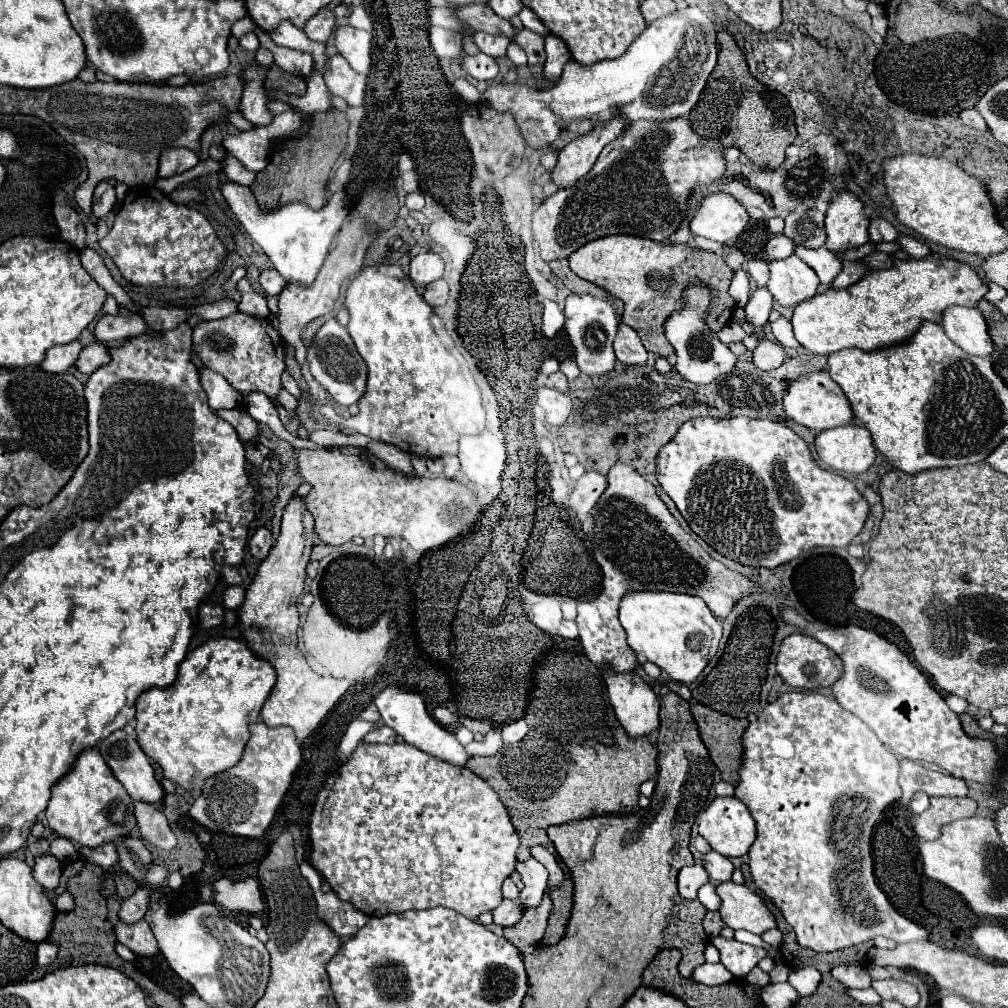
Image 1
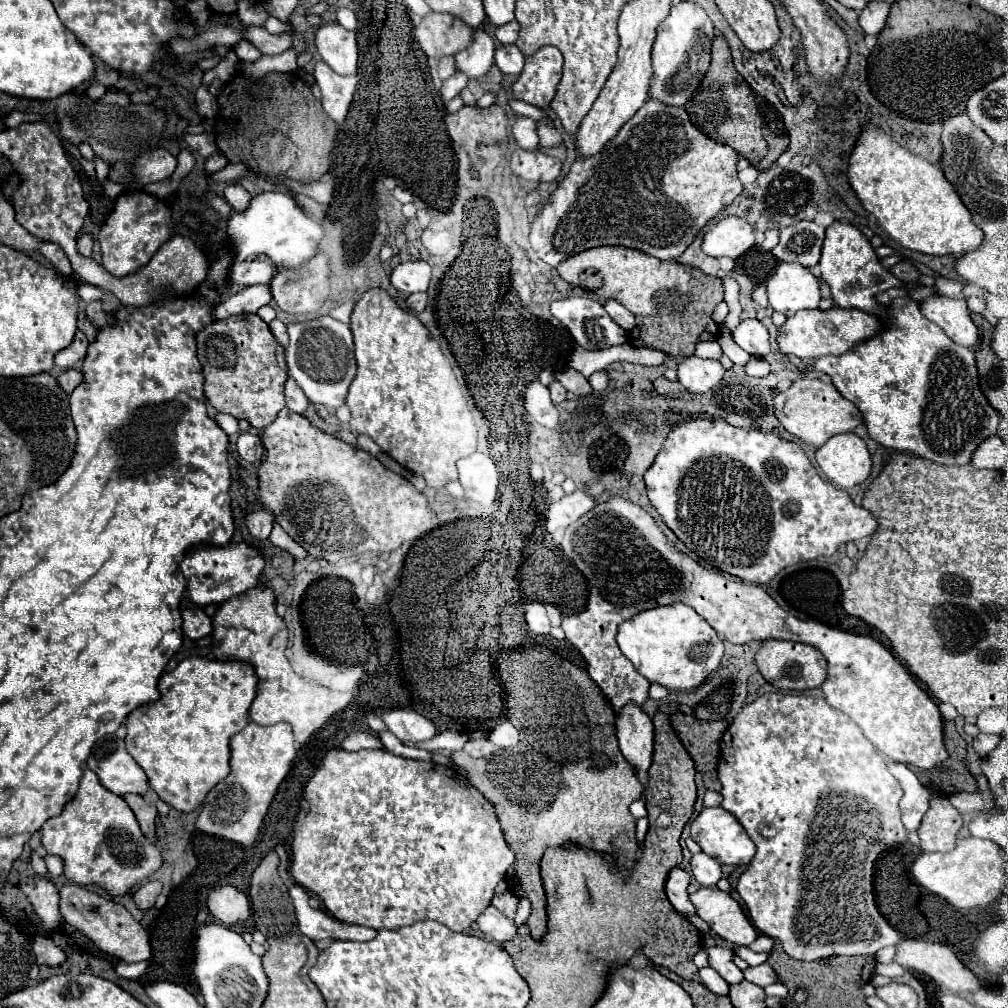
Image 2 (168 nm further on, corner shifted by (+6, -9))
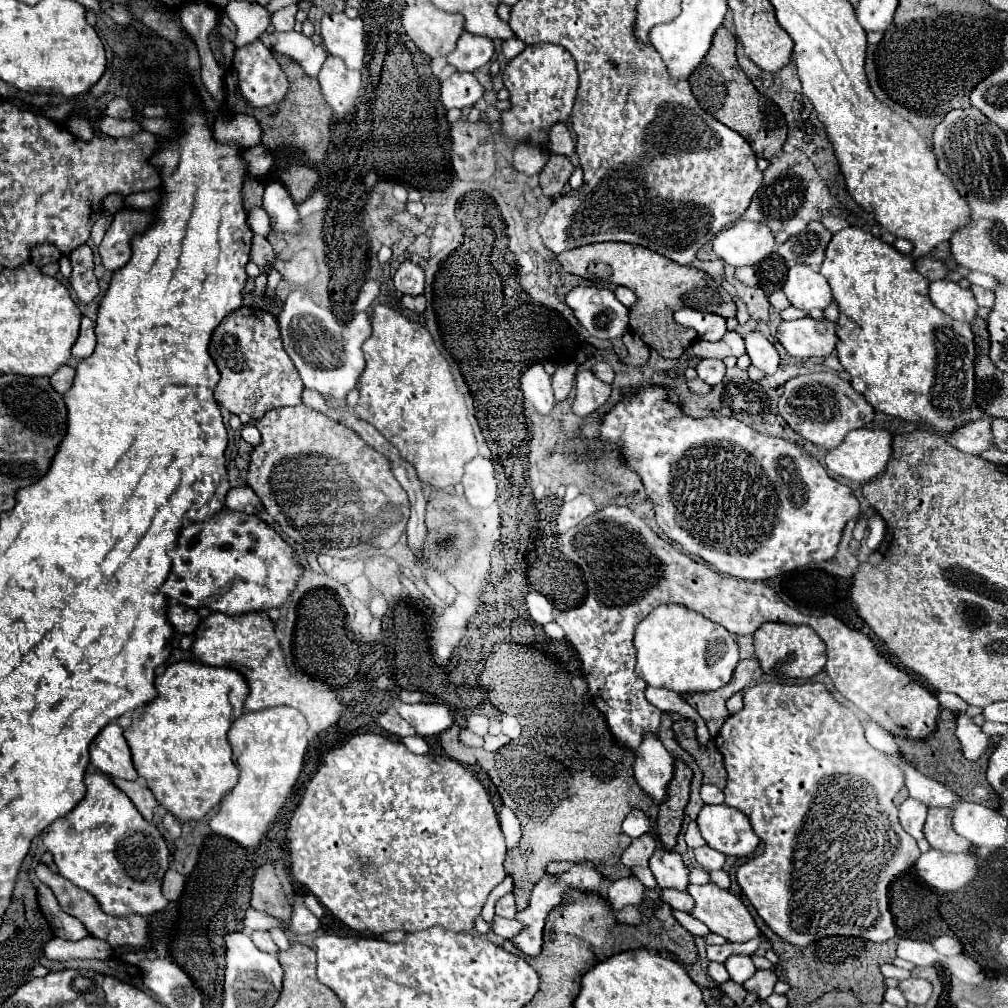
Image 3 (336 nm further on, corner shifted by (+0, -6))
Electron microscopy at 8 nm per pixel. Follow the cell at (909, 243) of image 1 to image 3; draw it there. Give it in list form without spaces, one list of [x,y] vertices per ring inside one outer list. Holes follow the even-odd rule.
[[[970,286],[970,290],[972,290],[972,294],[980,306],[988,306],[988,308],[994,306],[994,294],[990,290],[984,290],[980,286]]]

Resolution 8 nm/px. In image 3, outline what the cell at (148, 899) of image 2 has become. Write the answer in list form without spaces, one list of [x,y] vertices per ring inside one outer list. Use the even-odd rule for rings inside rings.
[[[168,870],[162,880],[162,894],[168,900],[178,900],[178,896],[182,894],[182,888],[184,888],[184,876],[178,874],[176,870]]]

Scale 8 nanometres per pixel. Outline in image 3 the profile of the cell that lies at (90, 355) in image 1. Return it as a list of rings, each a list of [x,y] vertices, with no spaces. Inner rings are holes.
[[[62,366],[54,376],[50,376],[50,384],[60,394],[66,394],[66,390],[70,390],[70,386],[74,382],[74,374],[76,374],[76,370],[72,366]]]

